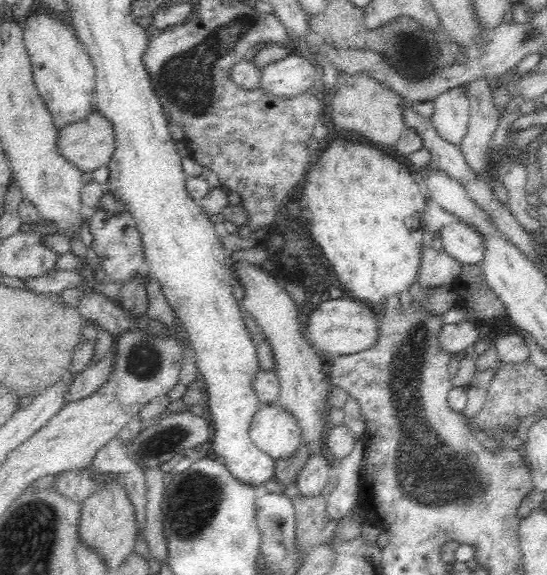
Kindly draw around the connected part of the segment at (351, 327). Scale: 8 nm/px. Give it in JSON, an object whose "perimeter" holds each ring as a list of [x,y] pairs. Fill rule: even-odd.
{"perimeter":[[[345,295],[323,301],[314,308],[303,324],[303,335],[311,347],[328,360],[331,357],[364,352],[375,346],[379,338],[380,321],[380,310]]]}

